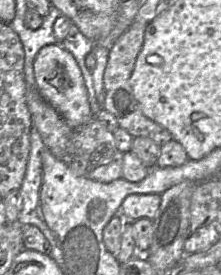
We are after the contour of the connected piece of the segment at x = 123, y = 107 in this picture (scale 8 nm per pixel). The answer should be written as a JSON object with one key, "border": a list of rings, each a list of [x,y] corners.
{"border":[[[133,21],[126,32],[110,48],[103,76],[105,90],[103,109],[111,113],[115,117],[118,126],[126,130],[132,137],[147,137],[161,146],[172,140],[173,136],[166,128],[143,114],[130,84],[136,59],[143,46],[147,25],[140,21]]]}

